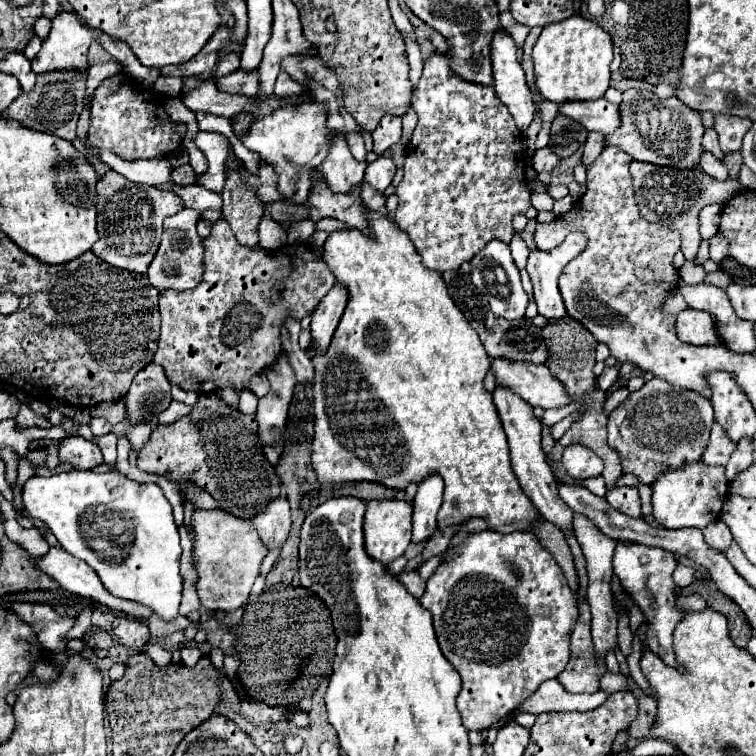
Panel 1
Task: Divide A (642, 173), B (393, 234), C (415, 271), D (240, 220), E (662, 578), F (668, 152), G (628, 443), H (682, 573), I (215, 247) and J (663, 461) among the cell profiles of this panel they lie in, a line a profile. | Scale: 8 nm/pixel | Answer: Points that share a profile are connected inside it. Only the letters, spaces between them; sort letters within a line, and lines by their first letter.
A
B C
D
E
F
G J
H
I

